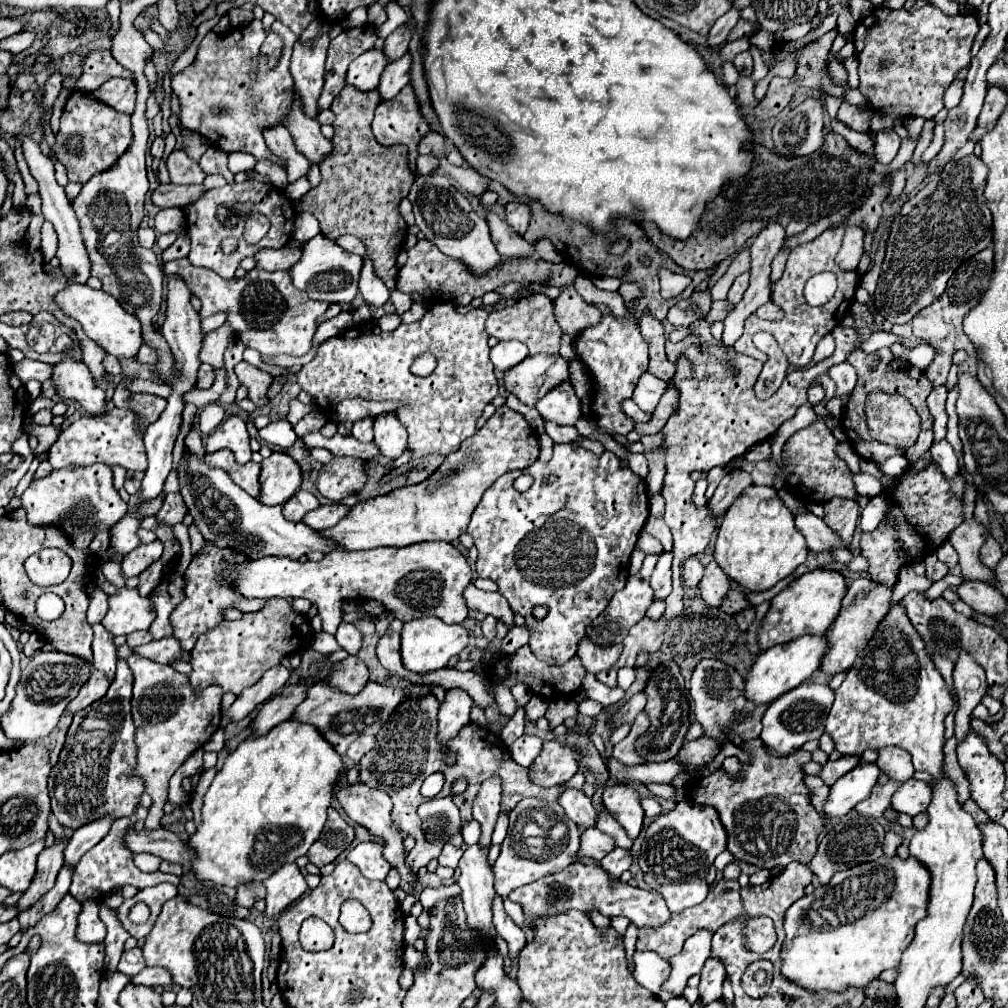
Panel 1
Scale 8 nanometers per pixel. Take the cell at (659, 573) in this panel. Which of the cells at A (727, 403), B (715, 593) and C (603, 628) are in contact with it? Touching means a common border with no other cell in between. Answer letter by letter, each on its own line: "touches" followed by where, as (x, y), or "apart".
A: touches (671, 574)
B: apart
C: touches (651, 576)

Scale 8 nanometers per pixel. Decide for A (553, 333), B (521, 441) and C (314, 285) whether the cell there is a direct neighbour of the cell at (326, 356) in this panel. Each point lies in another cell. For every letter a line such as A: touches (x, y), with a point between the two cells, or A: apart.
A: touches (485, 326)
B: touches (463, 441)
C: apart

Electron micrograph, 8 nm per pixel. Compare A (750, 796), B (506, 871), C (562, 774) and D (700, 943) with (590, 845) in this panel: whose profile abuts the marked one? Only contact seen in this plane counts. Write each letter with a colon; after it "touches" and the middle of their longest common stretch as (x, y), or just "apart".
A: apart
B: touches (578, 844)
C: apart
D: apart

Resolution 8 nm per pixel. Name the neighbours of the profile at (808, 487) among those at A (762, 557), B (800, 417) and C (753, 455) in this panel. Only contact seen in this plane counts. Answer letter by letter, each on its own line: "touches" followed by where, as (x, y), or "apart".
A: touches (763, 485)
B: touches (788, 439)
C: touches (756, 461)

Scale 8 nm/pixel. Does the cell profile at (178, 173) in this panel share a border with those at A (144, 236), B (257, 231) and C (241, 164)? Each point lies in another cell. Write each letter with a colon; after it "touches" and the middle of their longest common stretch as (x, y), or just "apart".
A: apart
B: apart
C: apart

